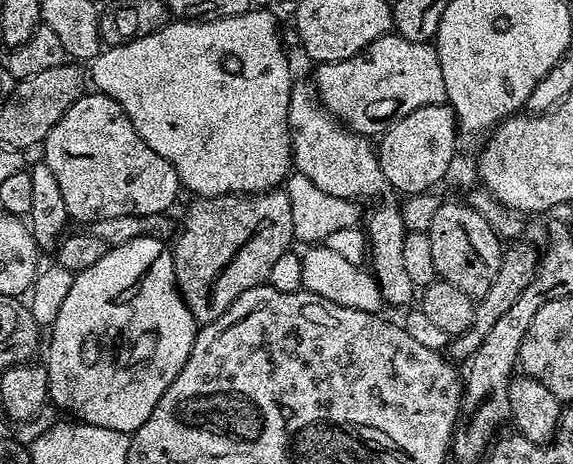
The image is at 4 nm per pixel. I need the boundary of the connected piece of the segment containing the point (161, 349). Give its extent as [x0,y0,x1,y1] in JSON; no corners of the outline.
[46,237,198,435]

